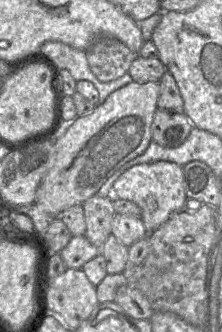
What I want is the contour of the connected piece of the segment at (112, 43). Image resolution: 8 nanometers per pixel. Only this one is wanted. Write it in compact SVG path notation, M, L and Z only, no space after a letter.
M109 36L97 38L86 50L89 68L101 82L110 82L128 73L137 55L121 41Z

